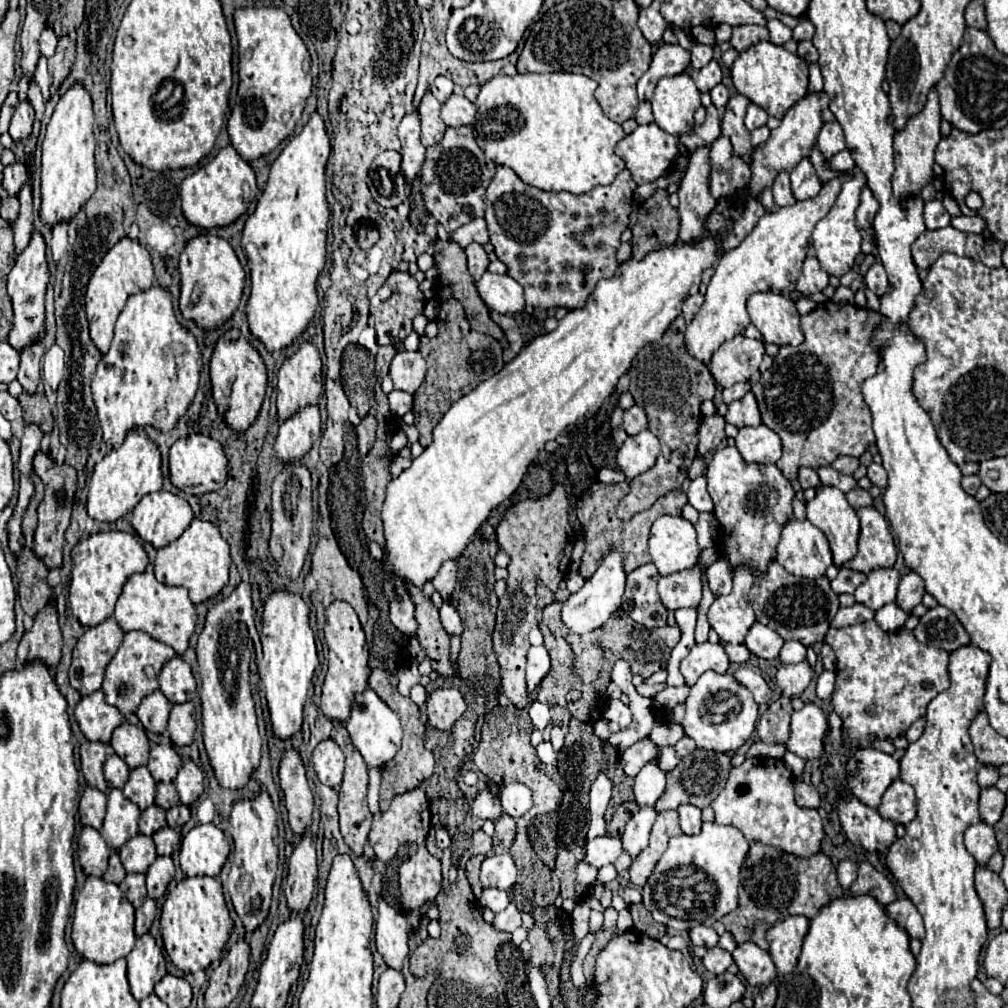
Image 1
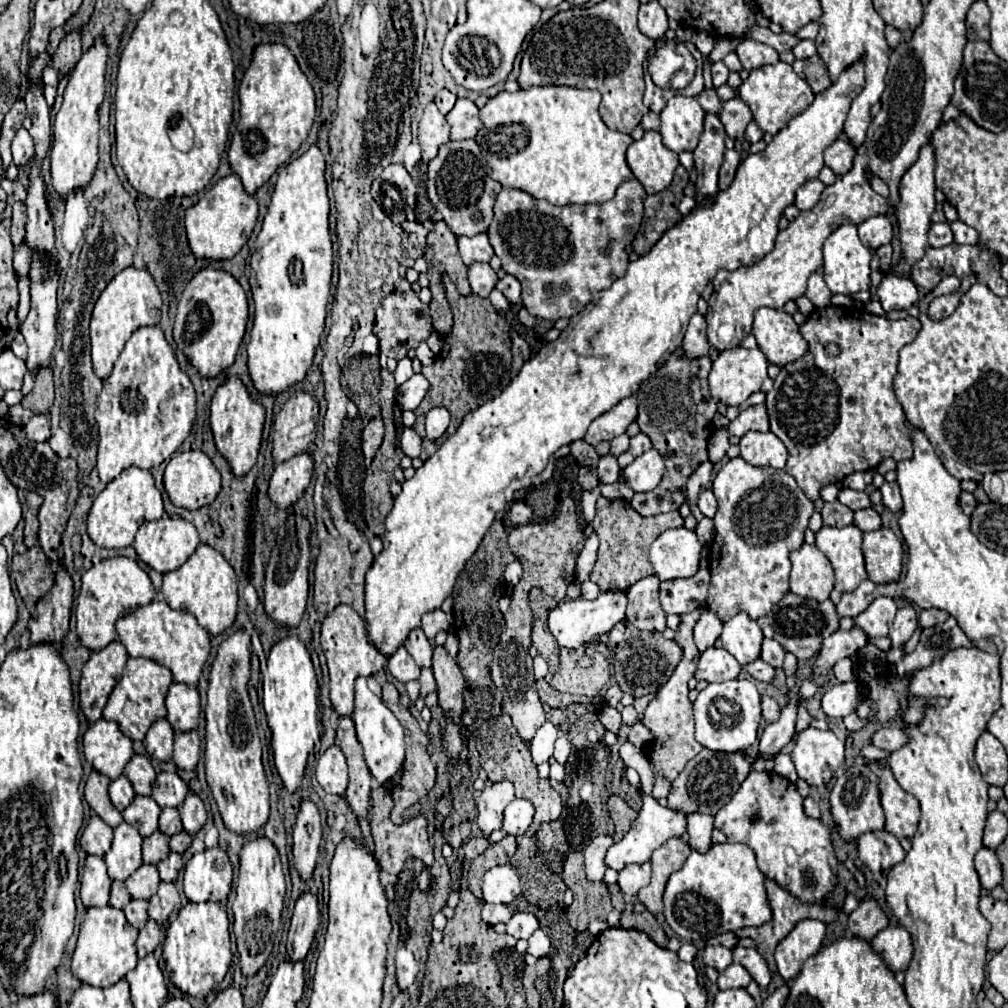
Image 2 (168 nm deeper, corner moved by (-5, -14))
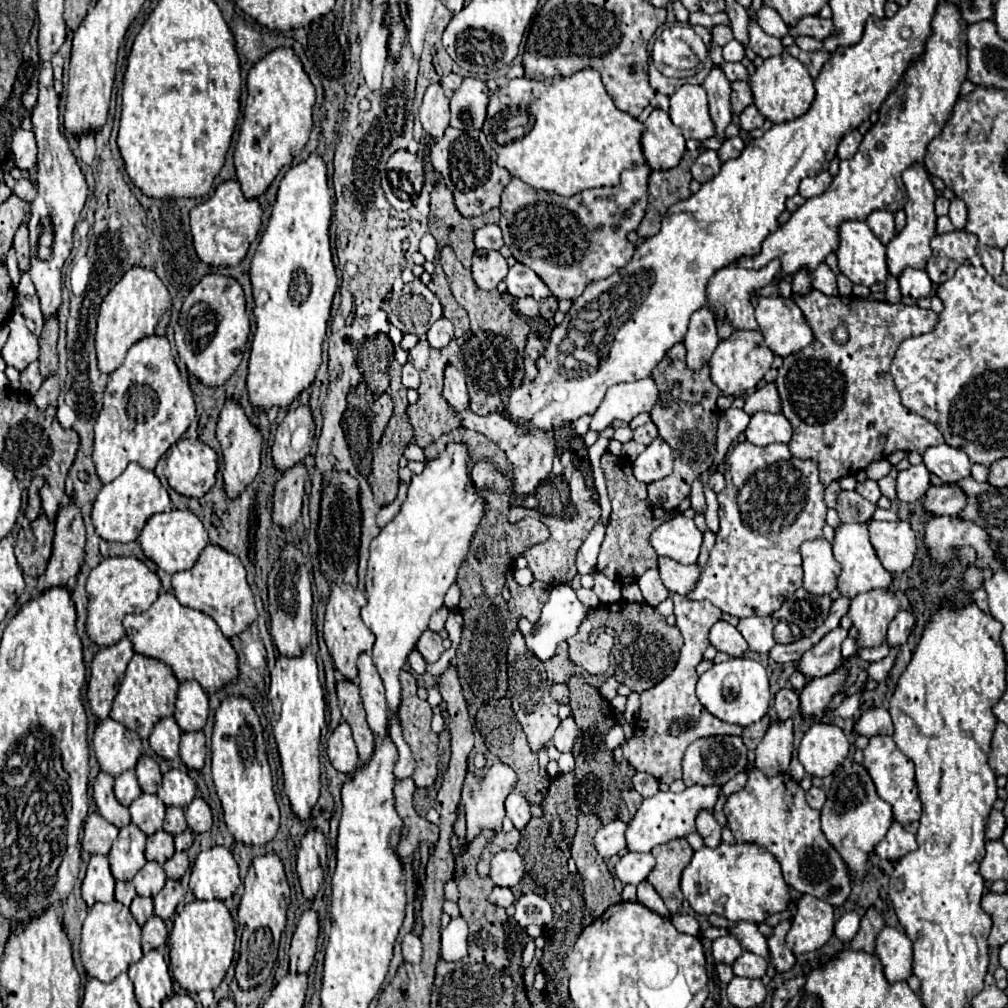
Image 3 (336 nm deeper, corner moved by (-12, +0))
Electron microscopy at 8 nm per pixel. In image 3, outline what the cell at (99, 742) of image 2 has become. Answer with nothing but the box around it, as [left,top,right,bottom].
[92,718,142,778]

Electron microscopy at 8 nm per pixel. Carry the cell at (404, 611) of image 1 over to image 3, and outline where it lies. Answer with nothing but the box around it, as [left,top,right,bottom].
[416,630,444,662]

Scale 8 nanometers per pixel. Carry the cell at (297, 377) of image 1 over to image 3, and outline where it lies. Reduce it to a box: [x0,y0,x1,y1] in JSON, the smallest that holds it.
[272,406,314,472]

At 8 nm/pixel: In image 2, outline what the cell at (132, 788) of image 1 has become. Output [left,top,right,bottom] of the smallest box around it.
[121,794,161,836]

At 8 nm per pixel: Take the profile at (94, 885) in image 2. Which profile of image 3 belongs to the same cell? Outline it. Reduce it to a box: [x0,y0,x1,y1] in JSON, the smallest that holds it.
[82,856,114,906]

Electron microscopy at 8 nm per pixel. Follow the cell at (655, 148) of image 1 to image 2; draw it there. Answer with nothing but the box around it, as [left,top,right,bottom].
[627,132,679,194]

